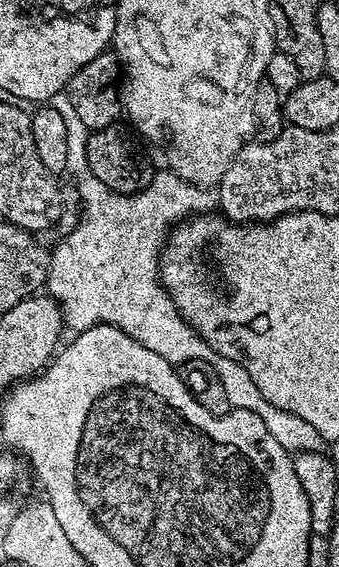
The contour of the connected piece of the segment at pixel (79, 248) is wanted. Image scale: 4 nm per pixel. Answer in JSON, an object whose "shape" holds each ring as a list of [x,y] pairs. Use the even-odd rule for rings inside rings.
{"shape":[[[161,168],[153,175],[153,179],[147,183],[142,190],[136,194],[120,194],[118,190],[107,188],[99,179],[92,176],[85,176],[80,179],[77,186],[77,194],[81,197],[81,219],[77,227],[51,250],[49,260],[49,281],[47,290],[51,297],[61,305],[63,322],[73,332],[89,330],[92,326],[114,326],[122,330],[131,340],[143,344],[143,348],[151,348],[155,356],[163,356],[163,360],[174,364],[180,364],[187,360],[203,360],[203,364],[211,364],[215,373],[219,375],[219,381],[227,392],[227,400],[230,407],[235,410],[246,410],[255,412],[263,424],[283,444],[283,448],[299,455],[305,450],[321,450],[323,440],[307,420],[295,416],[291,412],[283,412],[283,408],[275,408],[259,388],[255,388],[255,380],[247,376],[247,368],[243,368],[235,360],[227,360],[227,356],[219,356],[203,336],[199,336],[183,320],[183,316],[175,308],[169,293],[161,287],[161,276],[159,273],[159,259],[161,247],[165,245],[169,231],[176,226],[178,216],[187,216],[192,212],[202,209],[200,198],[203,194],[202,187],[192,186],[190,182],[184,182],[178,174],[174,174],[168,168]]]}

